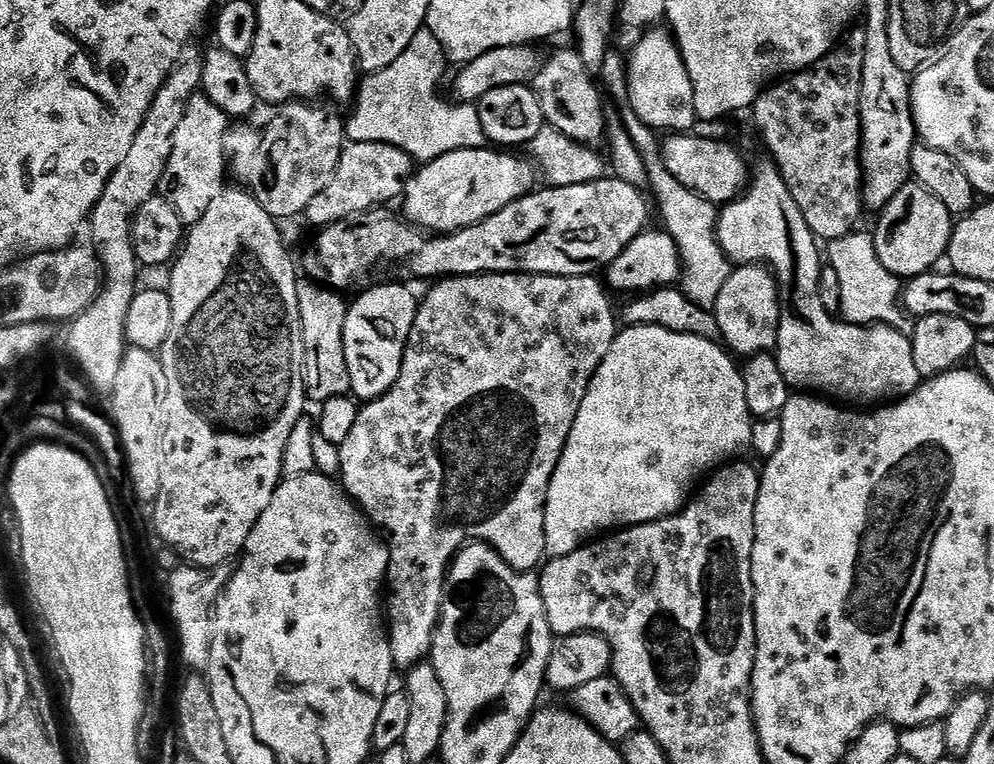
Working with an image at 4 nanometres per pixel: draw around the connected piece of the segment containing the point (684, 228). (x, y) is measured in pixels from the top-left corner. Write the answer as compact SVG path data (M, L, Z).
M630 122L627 123L627 133L630 134L631 141L634 142L634 146L637 146L638 152L642 155L642 160L646 165L648 188L654 200L654 195L656 195L658 208L664 222L664 224L662 224L663 229L674 238L674 242L678 246L681 258L681 292L683 292L684 296L690 298L696 306L702 306L703 309L711 311L715 307L719 291L722 290L722 287L726 284L726 280L732 269L731 261L723 250L721 250L721 246L717 241L716 222L719 211L717 207L705 199L704 196L700 196L696 192L690 191L688 187L682 186L682 184L666 170L663 145L661 139L657 138L659 135L653 129L647 124Z

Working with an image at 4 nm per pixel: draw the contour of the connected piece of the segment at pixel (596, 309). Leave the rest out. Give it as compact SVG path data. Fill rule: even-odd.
M482 272L479 276L450 276L441 279L425 296L419 301L414 318L414 326L410 330L410 338L406 342L406 350L402 358L402 370L398 374L398 382L386 390L376 400L369 400L360 408L358 418L354 422L354 430L350 430L346 442L339 444L341 454L341 466L339 479L342 487L352 498L352 503L368 517L369 521L382 533L383 539L388 546L388 575L386 577L386 627L388 629L388 641L392 651L392 662L397 669L407 670L414 665L421 663L432 651L432 633L436 631L436 625L440 623L440 607L444 597L444 577L447 576L449 568L452 566L452 558L466 544L479 542L488 544L496 553L504 559L509 566L519 572L530 572L541 567L546 556L546 530L544 529L544 507L548 497L548 487L552 481L554 470L562 458L562 450L570 438L570 430L574 426L574 418L578 418L578 410L582 406L582 398L586 398L586 390L598 370L598 366L606 358L610 346L616 341L618 335L618 316L612 313L612 304L608 301L609 293L603 283L599 284L596 276L534 276L523 272Z

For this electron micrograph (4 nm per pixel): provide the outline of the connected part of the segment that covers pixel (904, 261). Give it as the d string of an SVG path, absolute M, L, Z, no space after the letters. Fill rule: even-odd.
M909 182L890 198L890 202L879 213L880 221L876 224L874 239L878 250L878 262L890 270L890 274L901 278L923 276L933 271L939 260L945 259L948 243L952 237L954 217L930 190L921 184Z

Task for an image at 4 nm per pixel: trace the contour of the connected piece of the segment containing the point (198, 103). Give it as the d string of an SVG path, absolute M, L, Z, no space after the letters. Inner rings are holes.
M197 94L190 98L178 130L174 130L174 142L170 150L170 162L162 174L159 195L178 210L185 226L198 223L202 214L210 210L214 198L226 190L226 159L224 139L230 129L230 117L210 100L208 96Z

